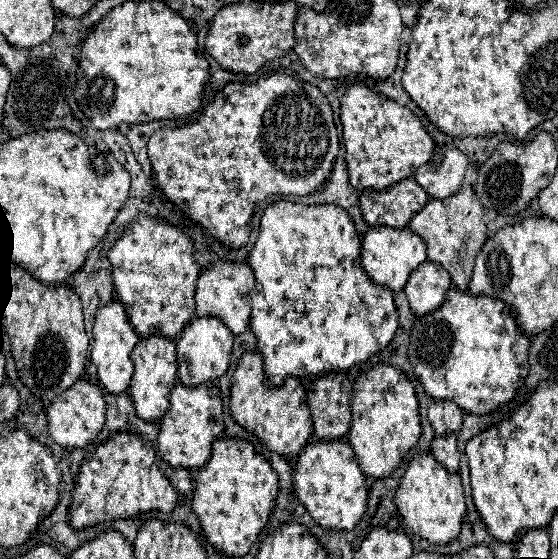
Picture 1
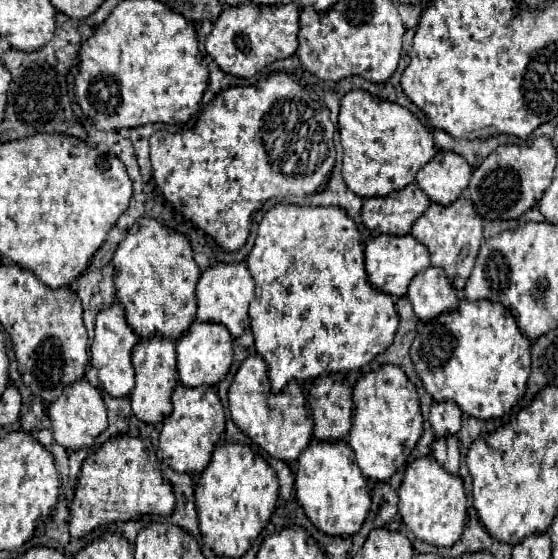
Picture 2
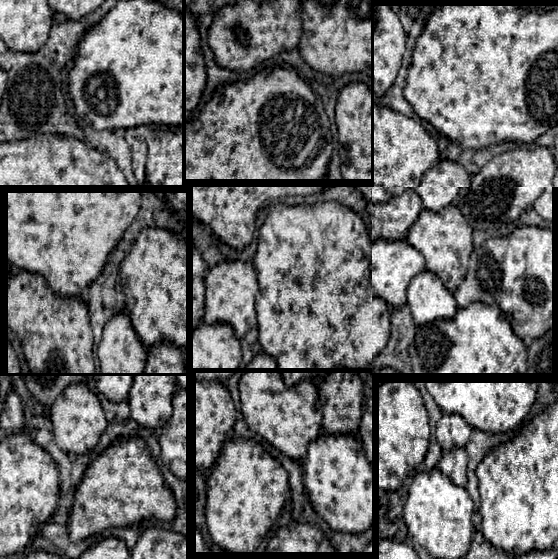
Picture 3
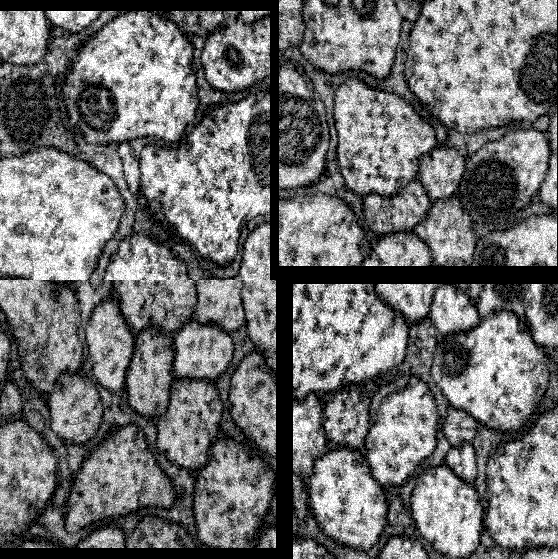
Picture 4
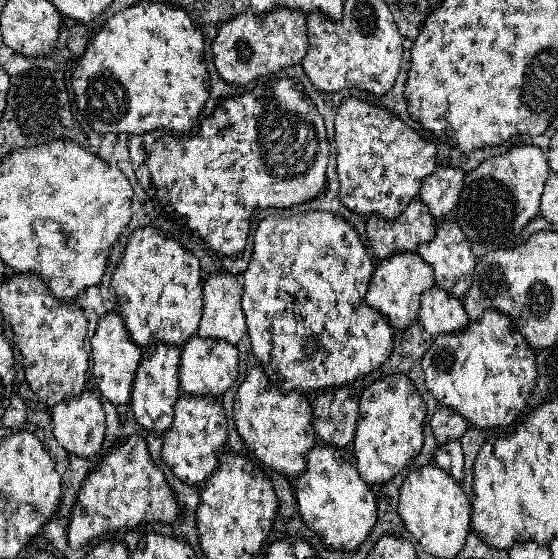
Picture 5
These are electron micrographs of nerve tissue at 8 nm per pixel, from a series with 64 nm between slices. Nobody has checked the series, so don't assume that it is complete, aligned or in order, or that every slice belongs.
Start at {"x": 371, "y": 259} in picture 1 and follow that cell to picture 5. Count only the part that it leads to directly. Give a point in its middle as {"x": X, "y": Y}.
{"x": 399, "y": 281}

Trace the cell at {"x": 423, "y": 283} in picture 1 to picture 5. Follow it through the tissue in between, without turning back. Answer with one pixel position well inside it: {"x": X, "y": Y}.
{"x": 441, "y": 312}

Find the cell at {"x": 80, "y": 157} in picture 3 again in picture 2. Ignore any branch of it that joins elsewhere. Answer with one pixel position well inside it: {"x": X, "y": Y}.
{"x": 49, "y": 199}

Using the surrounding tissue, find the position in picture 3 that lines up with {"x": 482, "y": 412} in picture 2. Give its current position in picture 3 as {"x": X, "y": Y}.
{"x": 488, "y": 422}

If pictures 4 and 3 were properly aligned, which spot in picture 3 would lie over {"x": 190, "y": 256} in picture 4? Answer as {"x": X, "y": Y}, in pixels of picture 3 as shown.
{"x": 207, "y": 241}

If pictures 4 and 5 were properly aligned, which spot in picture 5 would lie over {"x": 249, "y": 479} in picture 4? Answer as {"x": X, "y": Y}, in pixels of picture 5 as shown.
{"x": 253, "y": 490}

